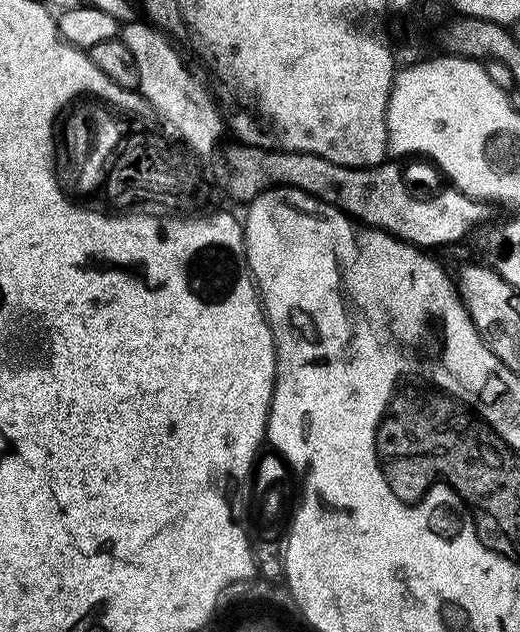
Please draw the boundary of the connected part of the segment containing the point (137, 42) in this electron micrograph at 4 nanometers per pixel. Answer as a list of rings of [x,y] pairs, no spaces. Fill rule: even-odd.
[[[129,21],[120,28],[119,38],[127,45],[137,70],[139,95],[146,99],[156,118],[172,130],[178,130],[199,145],[216,148],[221,135],[221,115],[205,87],[185,68],[181,55],[156,31],[145,23]]]

